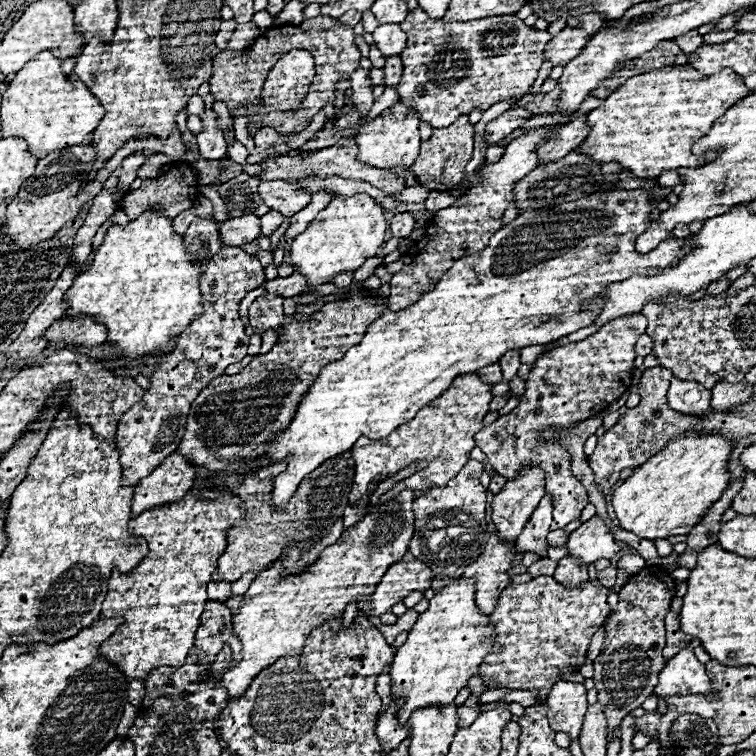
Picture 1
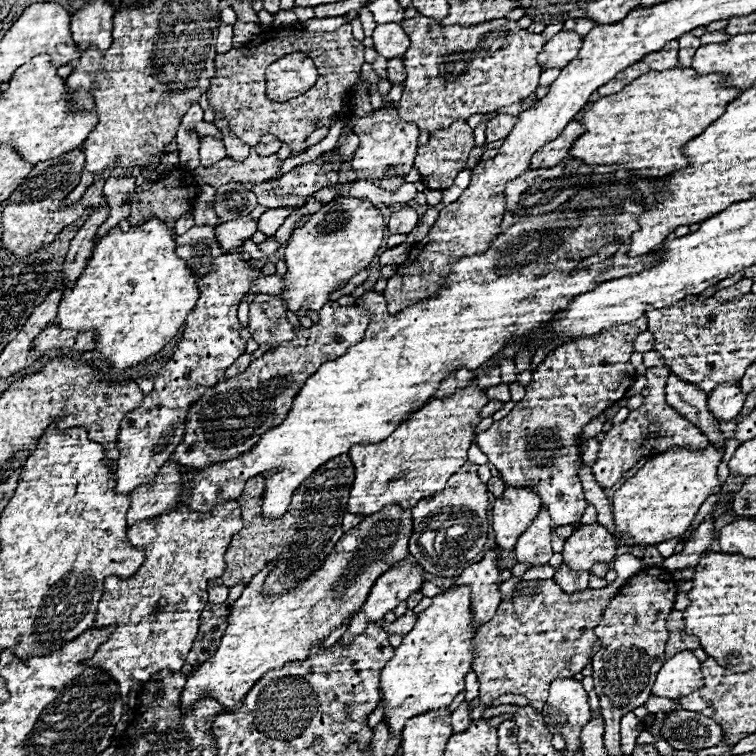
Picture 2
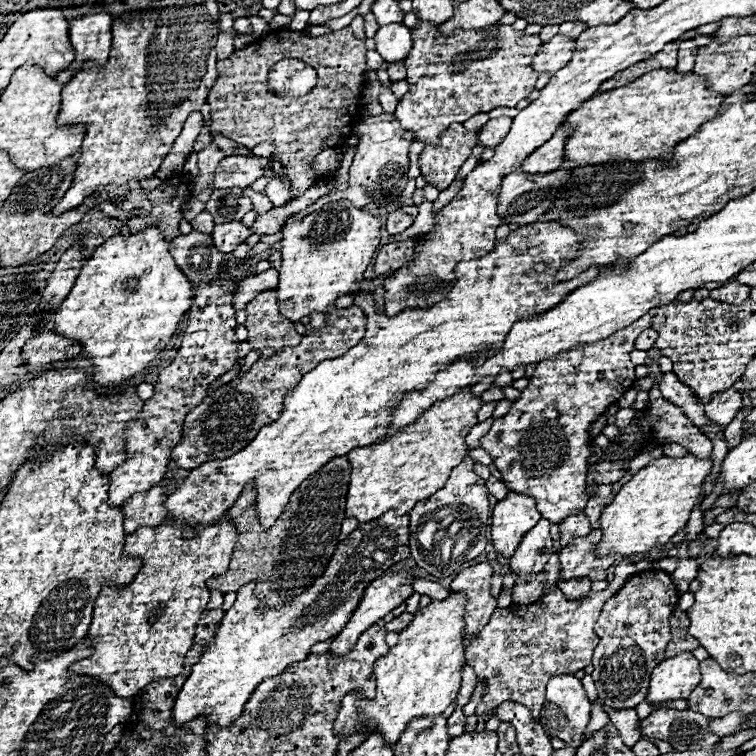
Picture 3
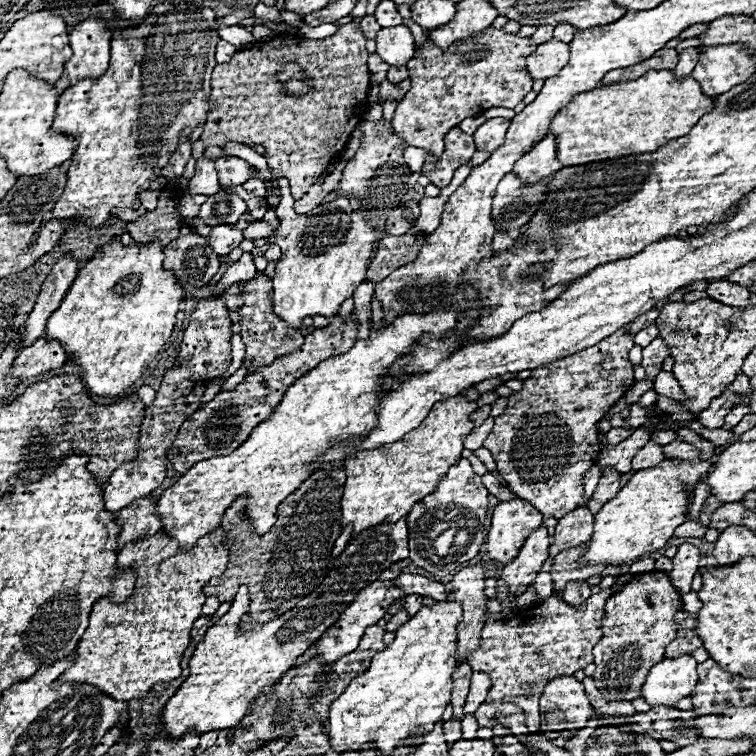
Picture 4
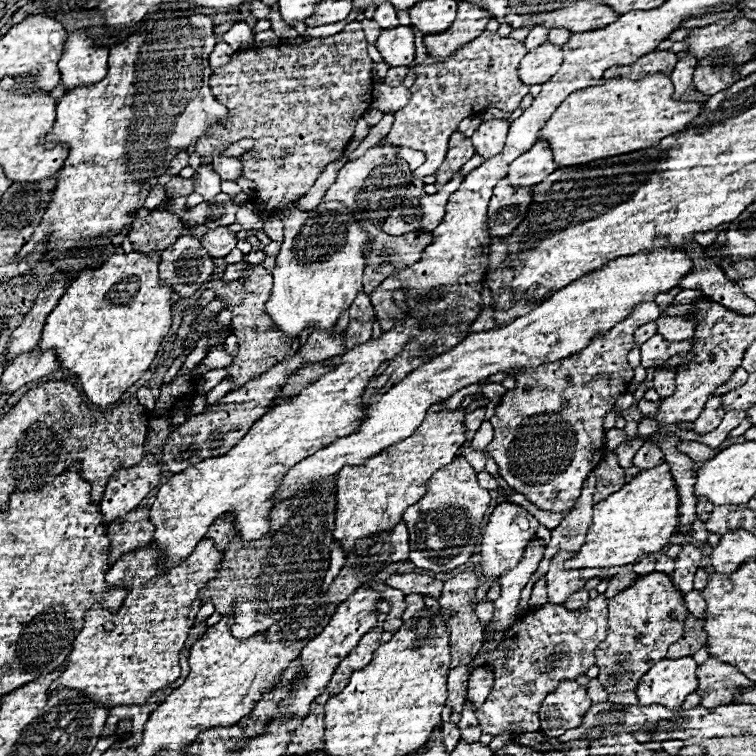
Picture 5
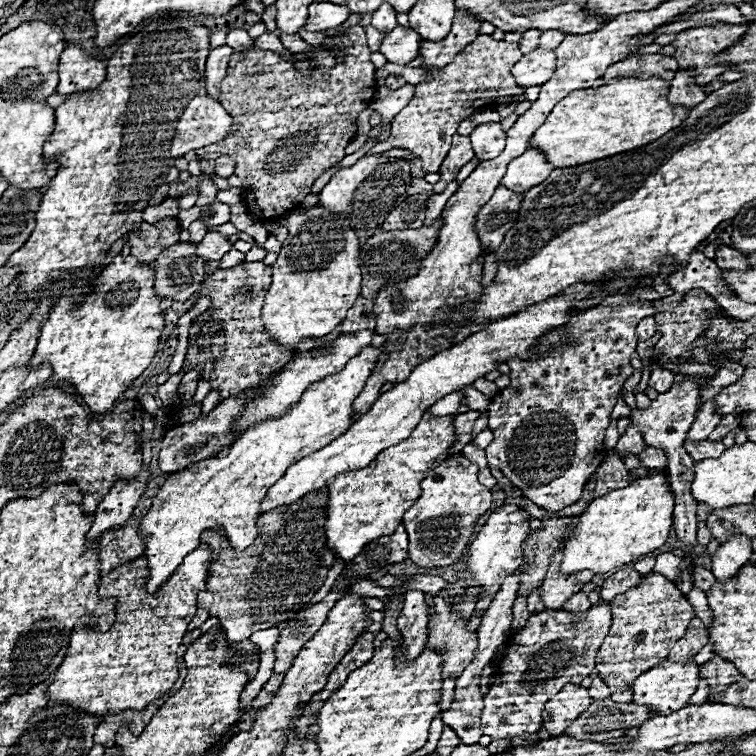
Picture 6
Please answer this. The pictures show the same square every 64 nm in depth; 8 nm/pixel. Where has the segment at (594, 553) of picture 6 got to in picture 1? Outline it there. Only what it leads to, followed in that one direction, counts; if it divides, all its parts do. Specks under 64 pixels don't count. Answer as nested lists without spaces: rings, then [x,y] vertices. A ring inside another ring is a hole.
[[[688,430],[668,440],[662,452],[656,452],[644,464],[636,466],[634,474],[626,478],[620,488],[614,490],[612,506],[620,520],[620,526],[646,540],[660,540],[668,536],[686,534],[688,528],[694,528],[710,512],[714,502],[730,486],[732,474],[728,472],[728,458],[730,458],[732,446],[734,446],[734,440],[728,440],[718,432],[706,432],[706,430],[700,430],[700,432]]]

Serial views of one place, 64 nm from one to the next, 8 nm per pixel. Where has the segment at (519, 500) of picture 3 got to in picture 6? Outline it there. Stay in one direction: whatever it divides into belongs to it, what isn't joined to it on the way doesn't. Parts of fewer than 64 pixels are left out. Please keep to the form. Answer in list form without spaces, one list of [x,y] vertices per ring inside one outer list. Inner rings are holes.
[[[502,504],[496,508],[476,540],[468,548],[468,570],[472,574],[472,580],[476,586],[482,588],[482,596],[496,594],[504,582],[506,576],[510,576],[522,562],[524,562],[524,552],[522,544],[526,536],[530,534],[530,514],[522,510],[520,506],[514,504]]]

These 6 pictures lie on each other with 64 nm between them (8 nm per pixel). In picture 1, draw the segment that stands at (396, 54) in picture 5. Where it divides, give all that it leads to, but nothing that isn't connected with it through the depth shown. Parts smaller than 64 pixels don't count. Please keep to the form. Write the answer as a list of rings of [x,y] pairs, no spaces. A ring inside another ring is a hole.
[[[380,24],[374,30],[374,44],[382,50],[384,56],[396,56],[406,48],[406,34],[398,24]]]

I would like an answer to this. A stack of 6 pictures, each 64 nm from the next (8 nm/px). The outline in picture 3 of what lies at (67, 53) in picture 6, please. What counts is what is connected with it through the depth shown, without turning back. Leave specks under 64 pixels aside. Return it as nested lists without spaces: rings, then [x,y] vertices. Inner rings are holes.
[[[102,6],[70,22],[70,42],[76,50],[76,60],[70,64],[72,72],[78,72],[86,60],[94,60],[98,66],[106,64],[112,40],[110,26],[112,16]]]

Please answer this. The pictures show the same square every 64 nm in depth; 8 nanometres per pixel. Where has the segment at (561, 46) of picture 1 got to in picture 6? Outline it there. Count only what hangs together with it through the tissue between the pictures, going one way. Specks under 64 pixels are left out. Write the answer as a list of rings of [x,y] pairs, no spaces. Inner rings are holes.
[[[536,48],[518,60],[518,64],[512,68],[512,76],[518,86],[530,88],[530,86],[542,86],[556,68],[556,52]]]

